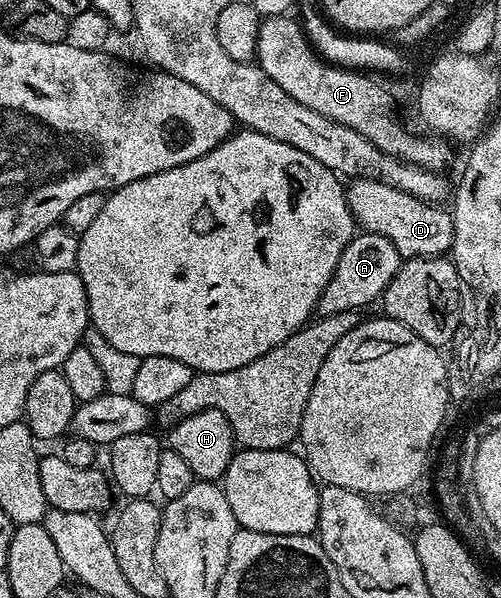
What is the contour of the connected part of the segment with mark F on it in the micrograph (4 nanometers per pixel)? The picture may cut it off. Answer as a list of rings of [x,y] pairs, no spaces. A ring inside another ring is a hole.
[[[267,16],[260,21],[255,57],[258,66],[274,82],[281,84],[281,88],[285,88],[285,92],[289,92],[297,104],[305,104],[305,108],[313,108],[313,112],[321,112],[321,116],[361,132],[361,136],[368,138],[381,152],[392,154],[412,166],[432,170],[435,174],[446,171],[446,166],[451,162],[452,143],[439,136],[418,138],[415,134],[403,134],[403,126],[395,115],[390,92],[378,86],[374,77],[358,69],[346,69],[324,61],[294,17]]]

